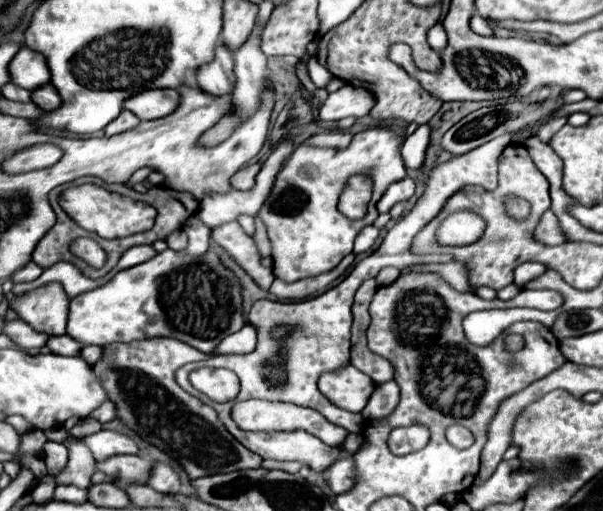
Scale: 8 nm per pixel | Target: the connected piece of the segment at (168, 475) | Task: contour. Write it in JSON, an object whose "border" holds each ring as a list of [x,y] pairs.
{"border":[[[153,461],[153,469],[149,473],[149,481],[147,487],[159,491],[159,493],[179,493],[179,475],[173,471],[173,467],[169,467],[167,463],[161,461]]]}

